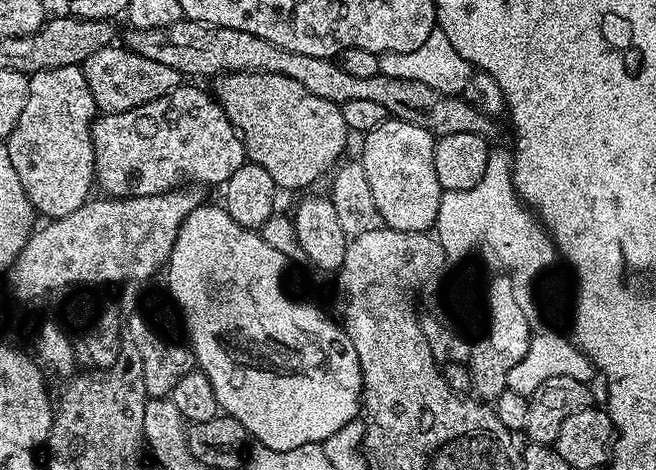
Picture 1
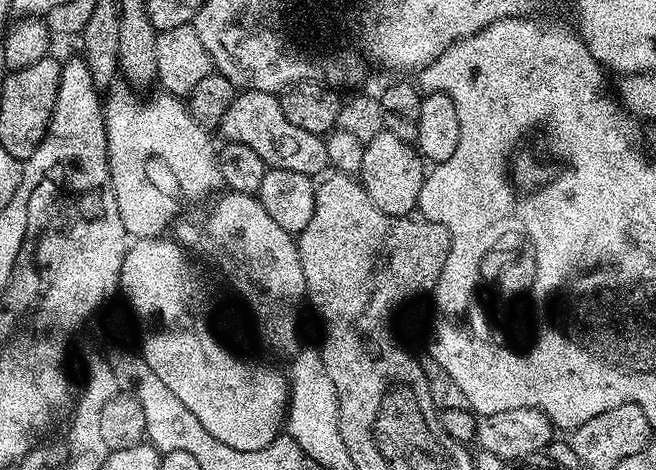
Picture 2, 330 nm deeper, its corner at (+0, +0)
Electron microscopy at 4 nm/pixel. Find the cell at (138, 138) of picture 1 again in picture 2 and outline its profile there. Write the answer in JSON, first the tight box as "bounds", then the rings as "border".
{"bounds":[218,91,330,178],"border":[[[241,91],[220,120],[218,131],[229,140],[229,145],[248,148],[272,170],[297,172],[316,178],[330,164],[329,147],[324,146],[325,141],[287,120],[286,114],[282,114],[280,96],[270,92]]]}

